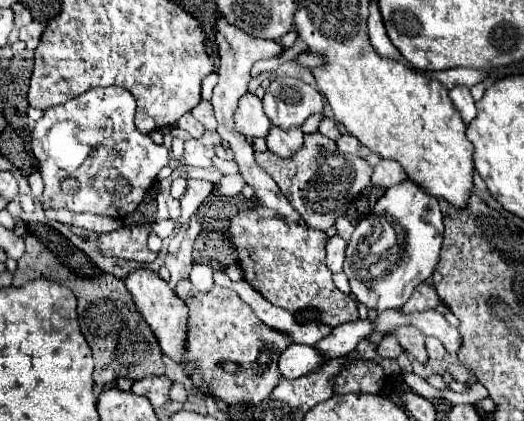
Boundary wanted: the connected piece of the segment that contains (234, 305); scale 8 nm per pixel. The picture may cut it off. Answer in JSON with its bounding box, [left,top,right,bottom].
[176,279,290,405]

